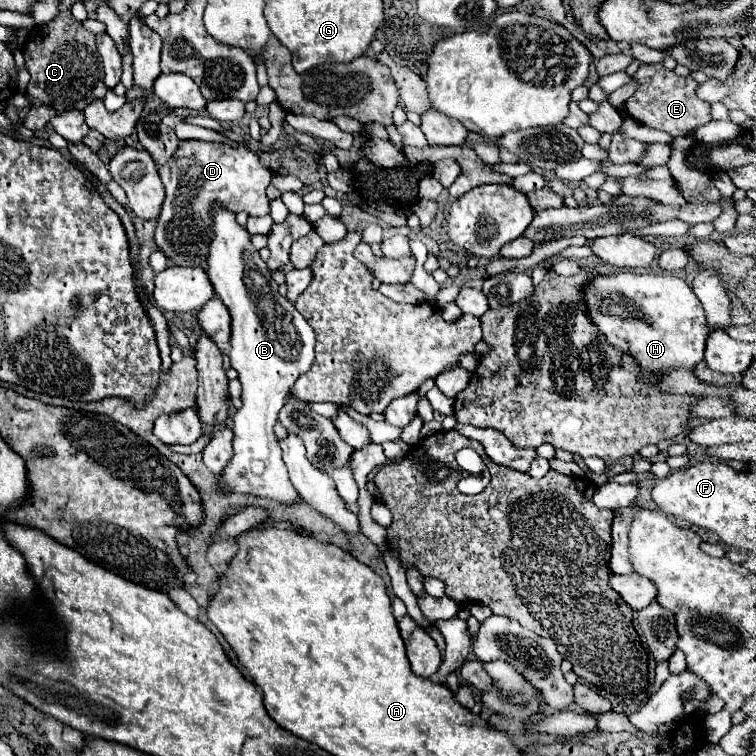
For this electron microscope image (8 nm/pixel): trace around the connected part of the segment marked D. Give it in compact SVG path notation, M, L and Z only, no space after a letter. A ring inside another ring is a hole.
M183 140L177 156L159 170L159 176L165 186L165 202L163 210L157 218L155 228L155 244L157 248L175 264L175 266L201 266L207 268L209 244L213 240L213 206L221 206L231 212L247 212L249 216L267 216L269 200L265 196L265 188L271 184L271 172L259 164L259 158L251 150L235 150L227 148L219 142L199 142L199 140Z

